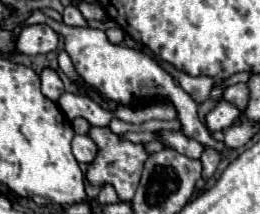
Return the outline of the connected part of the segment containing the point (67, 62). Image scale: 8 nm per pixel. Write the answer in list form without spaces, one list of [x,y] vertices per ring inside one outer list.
[[[65,50],[59,52],[57,62],[59,62],[59,68],[61,68],[61,70],[71,78],[71,80],[79,80],[79,76],[75,74],[75,68],[73,68],[73,64],[71,64],[71,58],[69,58],[69,54],[67,54]]]

